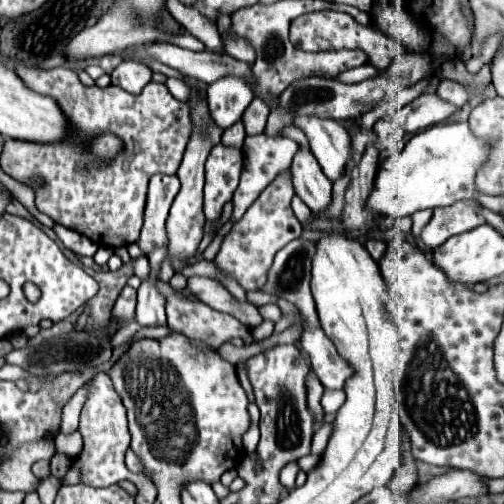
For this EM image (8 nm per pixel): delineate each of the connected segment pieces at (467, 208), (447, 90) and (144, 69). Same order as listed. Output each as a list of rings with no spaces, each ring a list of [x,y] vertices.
[[[461,200],[453,206],[435,208],[433,218],[421,232],[421,240],[429,248],[435,248],[455,234],[463,234],[467,230],[481,226],[483,220],[475,216],[475,204],[475,200]]]
[[[443,79],[437,86],[437,94],[449,102],[453,102],[457,108],[461,108],[467,100],[469,100],[469,94],[466,90],[457,82]]]
[[[125,60],[113,70],[111,84],[127,90],[129,94],[139,94],[151,82],[151,74],[153,72],[147,64]]]

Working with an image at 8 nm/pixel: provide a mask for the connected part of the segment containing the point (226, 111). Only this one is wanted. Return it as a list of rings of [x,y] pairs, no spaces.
[[[221,78],[207,86],[207,102],[209,112],[215,124],[223,130],[231,128],[235,122],[241,120],[245,108],[253,100],[253,90],[245,80],[239,78]]]

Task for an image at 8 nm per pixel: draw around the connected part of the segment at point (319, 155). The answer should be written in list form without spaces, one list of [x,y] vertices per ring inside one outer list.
[[[297,116],[293,124],[303,130],[325,176],[335,182],[341,172],[345,172],[345,164],[349,162],[351,140],[347,130],[337,120],[323,120],[317,116]]]

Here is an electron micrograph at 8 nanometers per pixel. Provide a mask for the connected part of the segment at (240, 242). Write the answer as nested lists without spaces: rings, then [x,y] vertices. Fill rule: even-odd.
[[[281,172],[259,194],[259,198],[249,206],[243,218],[237,220],[231,232],[225,236],[221,250],[215,258],[215,264],[223,272],[237,278],[243,290],[261,290],[261,284],[265,284],[265,272],[269,270],[269,264],[273,264],[273,256],[277,254],[277,250],[281,250],[291,240],[301,236],[301,222],[293,216],[293,210],[291,210],[293,194],[295,192],[291,184],[291,174]]]

